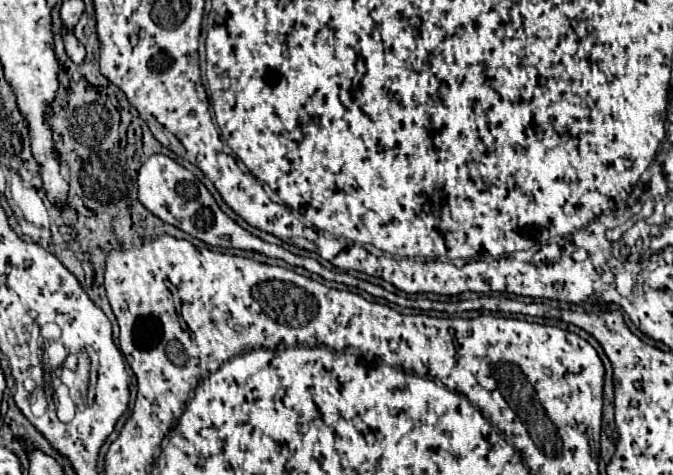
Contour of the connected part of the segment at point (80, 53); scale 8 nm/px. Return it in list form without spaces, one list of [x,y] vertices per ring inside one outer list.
[[[65,33],[63,39],[65,39],[65,49],[67,49],[67,55],[71,57],[71,61],[81,65],[85,61],[85,47],[71,33]]]

